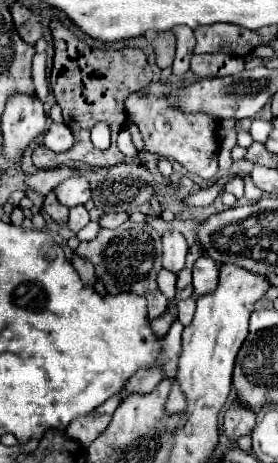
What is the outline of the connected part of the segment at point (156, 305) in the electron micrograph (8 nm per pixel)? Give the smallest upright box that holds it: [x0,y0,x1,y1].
[76,221,168,319]

